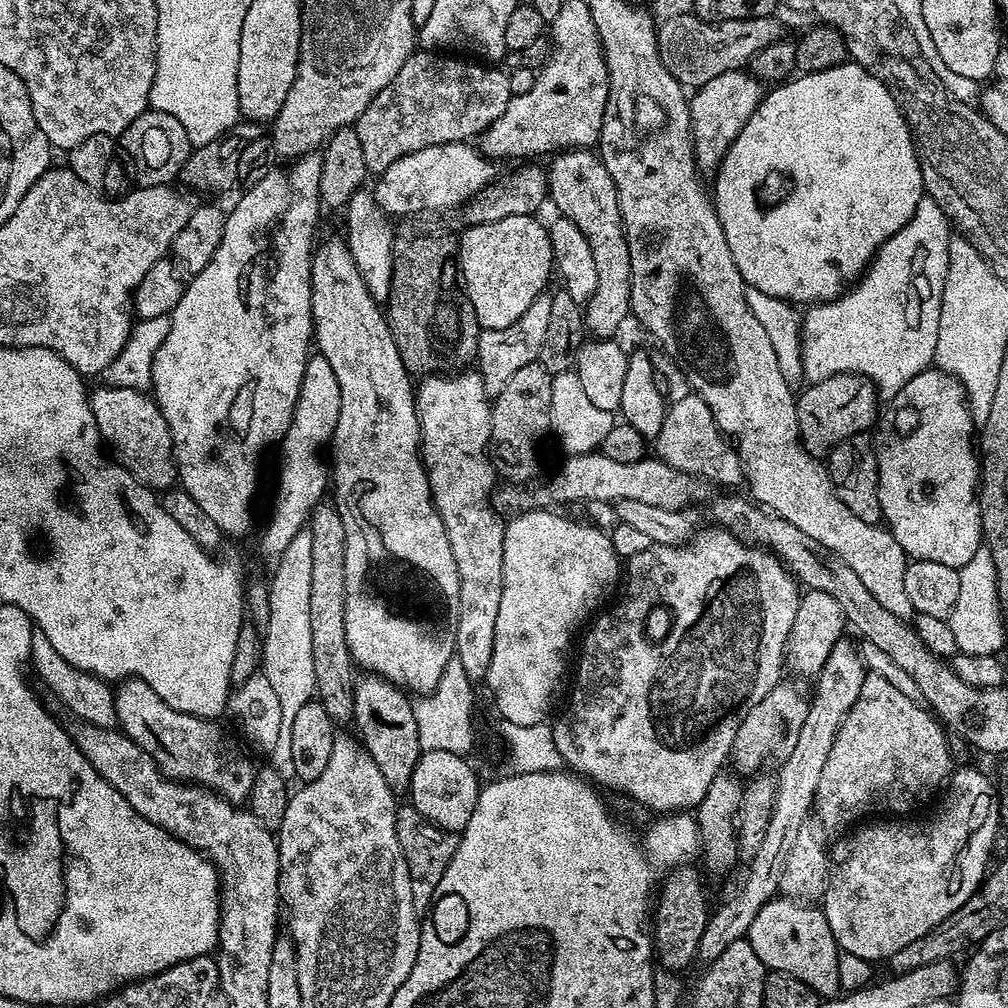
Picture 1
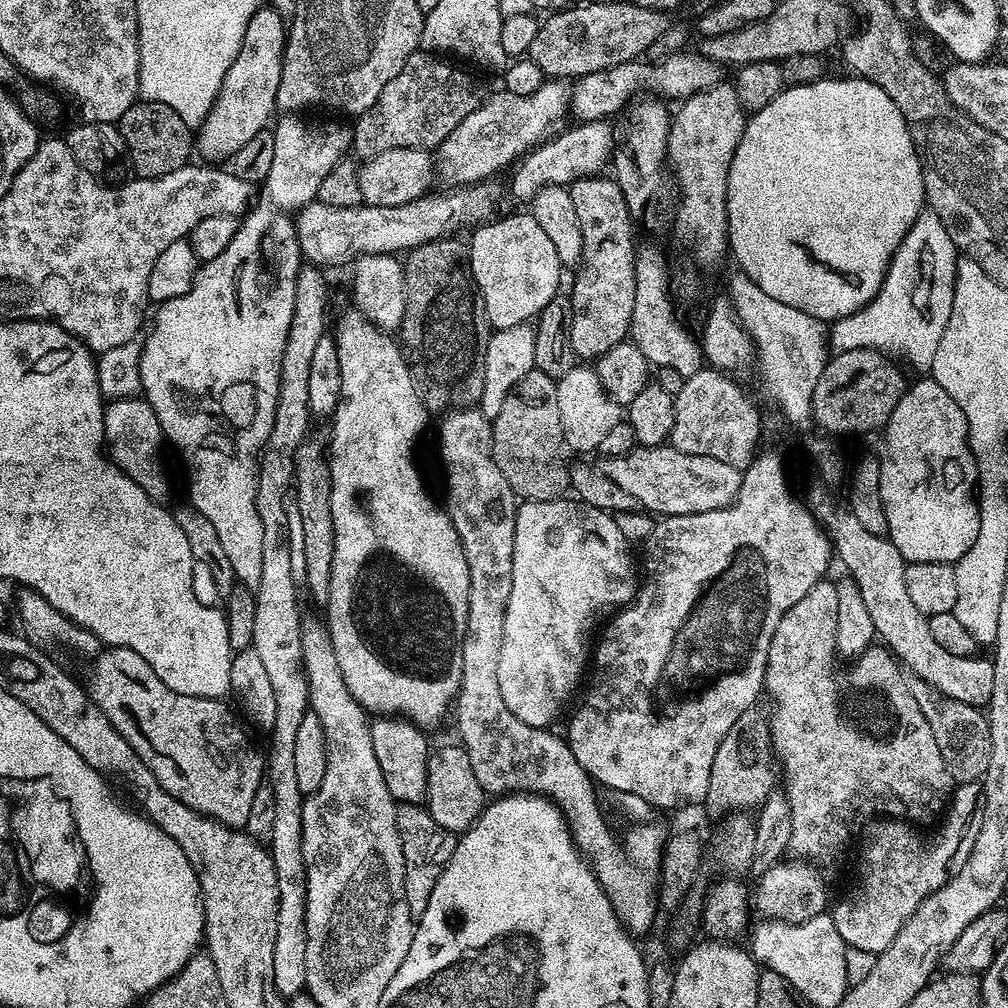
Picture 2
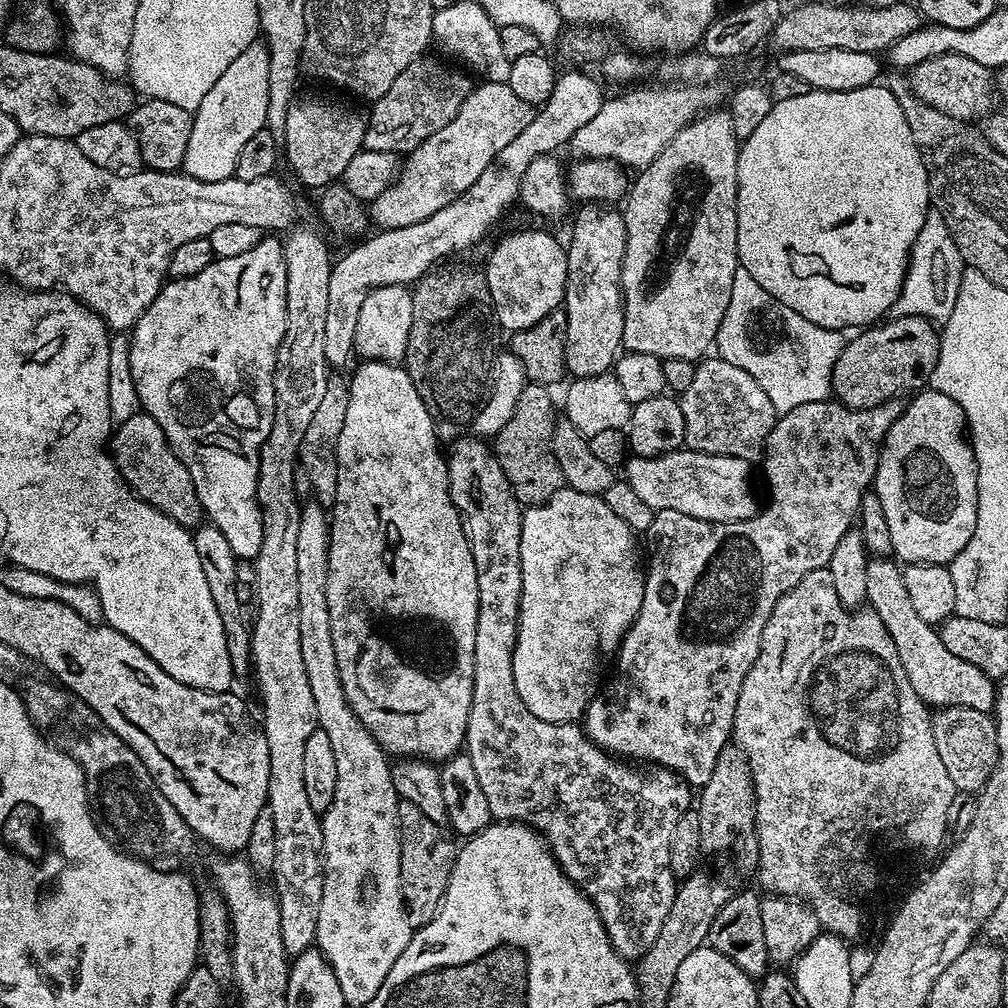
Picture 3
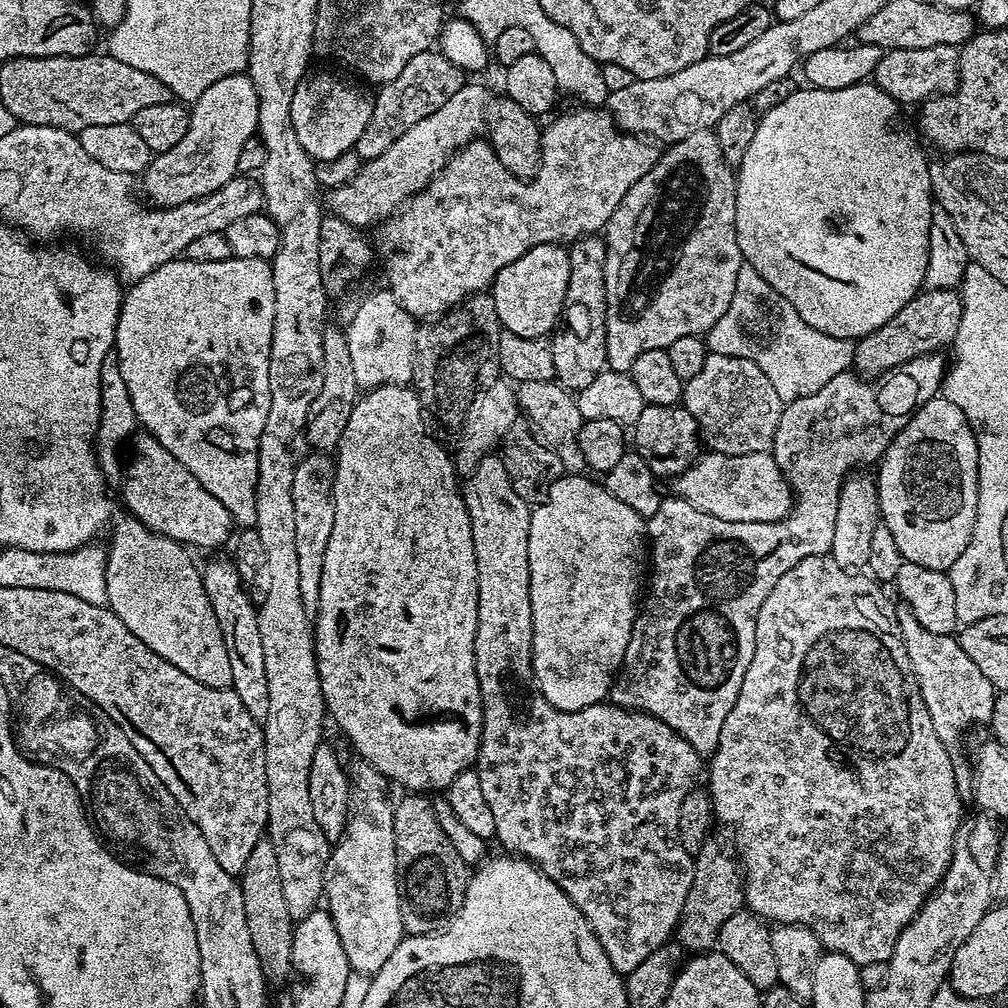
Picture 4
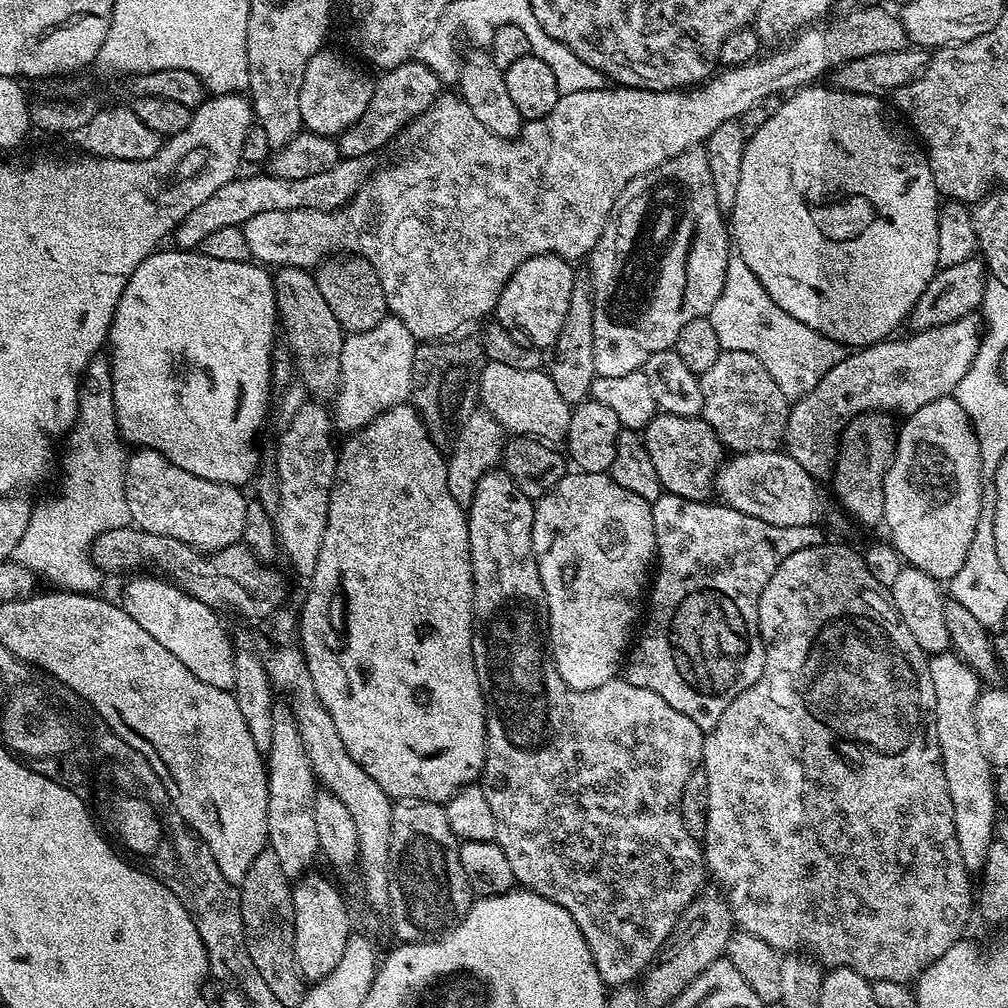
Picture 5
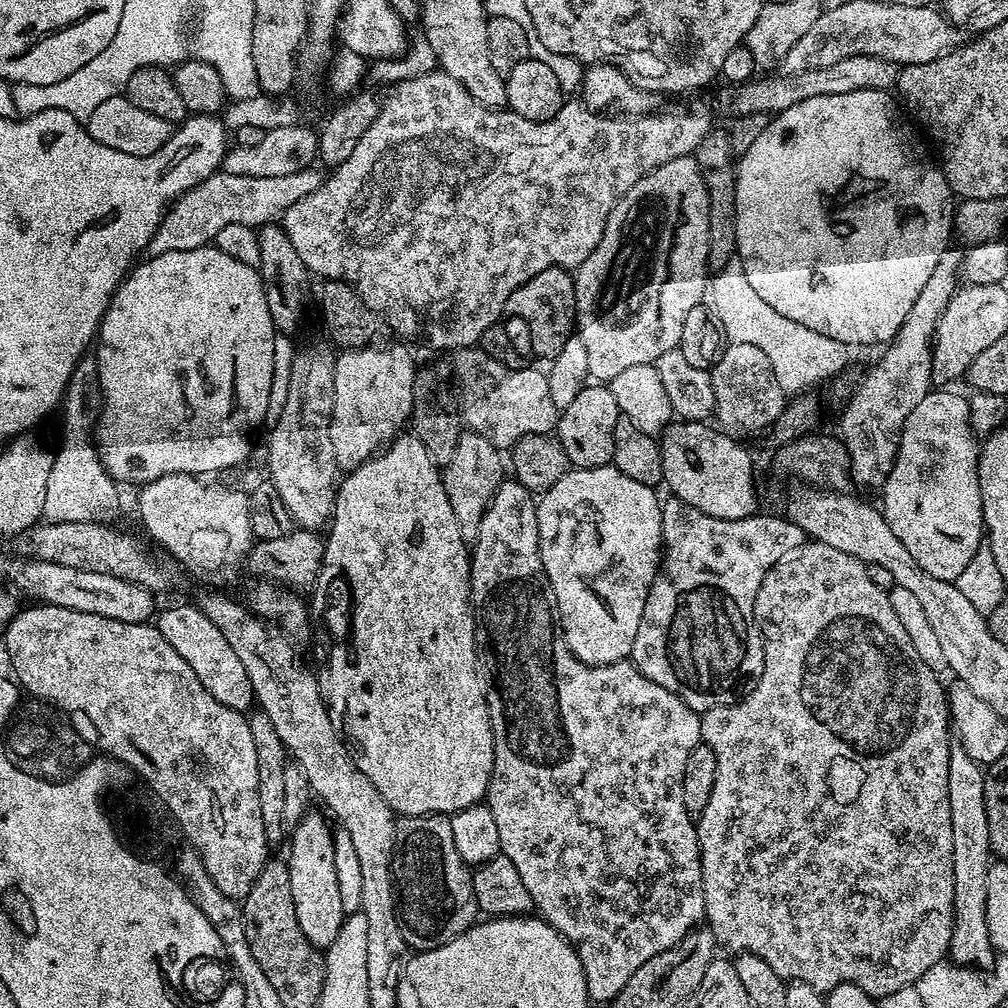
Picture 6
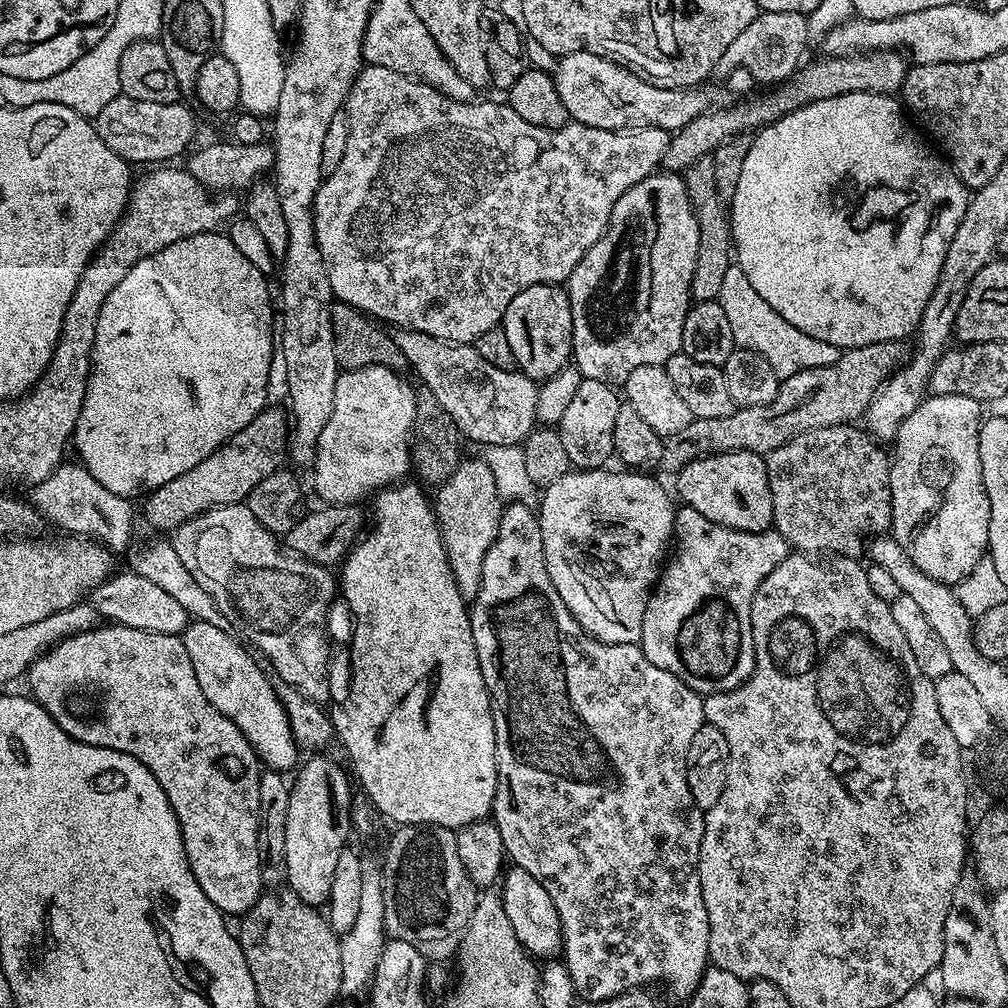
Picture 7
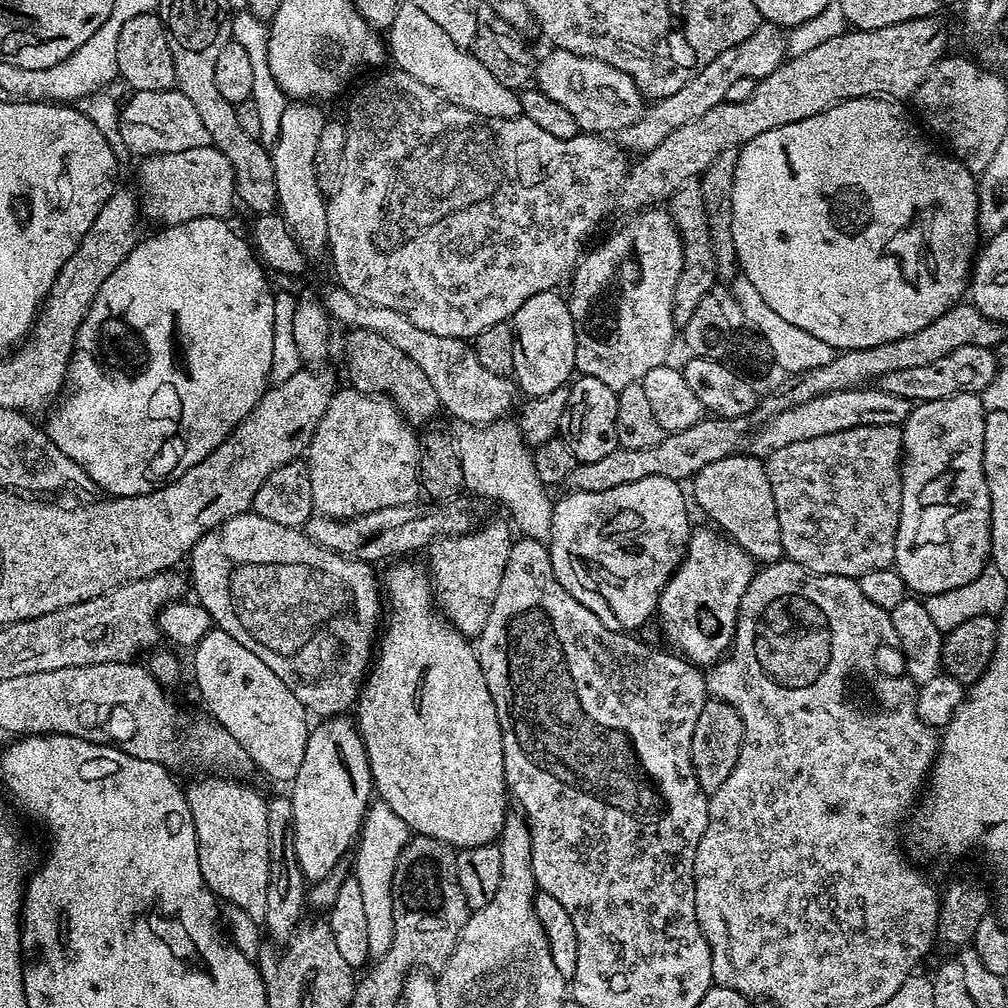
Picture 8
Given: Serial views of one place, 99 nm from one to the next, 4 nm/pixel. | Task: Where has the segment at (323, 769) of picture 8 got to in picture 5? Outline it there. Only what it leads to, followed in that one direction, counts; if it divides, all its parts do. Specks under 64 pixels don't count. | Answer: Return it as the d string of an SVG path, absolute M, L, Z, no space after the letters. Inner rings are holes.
M304 874L292 884L294 902L294 954L300 975L305 981L317 982L326 978L342 958L342 950L350 947L352 920L339 890L324 876Z

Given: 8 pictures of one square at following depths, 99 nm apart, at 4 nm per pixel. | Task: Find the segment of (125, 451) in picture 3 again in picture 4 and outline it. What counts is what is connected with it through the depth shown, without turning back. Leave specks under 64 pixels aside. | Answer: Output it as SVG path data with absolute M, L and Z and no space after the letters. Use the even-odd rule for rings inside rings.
M137 431L127 445L126 463L122 468L123 484L124 504L128 507L125 509L151 532L178 540L193 549L216 548L219 544L229 543L234 532L231 508L214 498L190 468L182 466L158 438L146 431Z

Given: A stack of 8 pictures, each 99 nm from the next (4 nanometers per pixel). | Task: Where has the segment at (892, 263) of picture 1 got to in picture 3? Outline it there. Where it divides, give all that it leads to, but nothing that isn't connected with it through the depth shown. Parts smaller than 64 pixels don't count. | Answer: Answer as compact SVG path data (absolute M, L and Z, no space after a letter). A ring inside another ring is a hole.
M929 210L926 214L926 222L922 222L922 230L918 230L918 238L908 256L908 273L904 275L894 305L895 315L924 316L933 322L948 320L950 310L954 310L954 302L958 298L958 286L965 267L958 246L942 214Z

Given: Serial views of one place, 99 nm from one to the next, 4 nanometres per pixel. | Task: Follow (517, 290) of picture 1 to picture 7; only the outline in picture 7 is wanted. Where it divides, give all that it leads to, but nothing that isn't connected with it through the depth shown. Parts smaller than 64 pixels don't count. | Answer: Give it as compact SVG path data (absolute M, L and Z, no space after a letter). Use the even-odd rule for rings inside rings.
M561 285L526 286L526 290L506 306L502 327L514 350L516 368L523 376L543 382L558 374L558 370L569 367L572 360L572 311L570 298Z

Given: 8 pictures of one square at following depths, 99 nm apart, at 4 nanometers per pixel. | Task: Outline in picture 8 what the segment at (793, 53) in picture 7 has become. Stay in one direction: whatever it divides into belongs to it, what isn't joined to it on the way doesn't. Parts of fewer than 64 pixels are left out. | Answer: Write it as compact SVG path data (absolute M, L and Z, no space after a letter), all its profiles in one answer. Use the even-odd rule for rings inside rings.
M762 22L758 30L750 38L746 38L746 42L738 42L738 46L730 46L730 50L722 50L718 58L706 62L706 66L702 66L702 70L698 70L698 74L694 74L694 78L690 78L690 82L686 82L682 90L649 103L638 118L638 122L626 126L618 133L619 147L629 153L636 152L635 154L654 150L654 146L658 146L662 138L670 138L670 134L674 134L678 126L686 126L686 122L694 122L694 118L702 118L706 110L714 110L714 106L723 104L726 100L726 89L735 81L741 78L754 78L758 81L774 74L774 70L778 70L778 66L783 64L789 55L787 40L785 31L779 25Z

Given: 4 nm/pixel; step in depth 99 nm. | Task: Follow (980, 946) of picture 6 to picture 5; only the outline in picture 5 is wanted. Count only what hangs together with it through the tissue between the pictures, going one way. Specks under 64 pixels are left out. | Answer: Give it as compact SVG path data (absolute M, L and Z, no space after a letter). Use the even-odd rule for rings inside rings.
M952 650L931 657L928 669L934 682L938 750L944 763L946 790L950 790L950 802L954 806L954 834L958 838L958 854L962 854L964 869L969 874L979 874L984 871L986 854L990 854L998 821L994 765L986 758L982 742L978 742L978 726L974 722L982 681L976 671Z

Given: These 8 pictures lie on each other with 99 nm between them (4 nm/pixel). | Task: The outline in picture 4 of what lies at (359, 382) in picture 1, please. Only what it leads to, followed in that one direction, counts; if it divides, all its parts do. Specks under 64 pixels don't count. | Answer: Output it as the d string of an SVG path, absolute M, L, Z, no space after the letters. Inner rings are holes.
M380 384L377 388L367 389L357 399L354 410L350 410L350 418L346 421L346 430L342 430L342 438L338 442L334 453L334 482L332 483L332 501L334 502L334 530L330 530L330 542L326 542L326 558L322 562L322 590L318 590L318 606L314 616L314 639L316 641L316 669L318 678L322 686L324 695L324 706L327 715L344 731L346 739L352 743L352 748L357 752L359 759L363 763L374 766L383 774L384 779L393 785L401 784L404 790L412 794L436 794L439 790L446 790L458 774L469 771L475 765L476 756L480 753L480 735L482 734L482 722L484 721L484 711L482 710L482 698L480 697L480 683L476 673L476 655L474 654L474 642L476 641L476 631L478 630L478 562L474 558L474 530L470 526L470 514L464 505L461 485L456 484L458 473L453 457L428 433L428 428L424 425L426 413L420 407L420 400L416 397L416 390L411 386L402 384Z

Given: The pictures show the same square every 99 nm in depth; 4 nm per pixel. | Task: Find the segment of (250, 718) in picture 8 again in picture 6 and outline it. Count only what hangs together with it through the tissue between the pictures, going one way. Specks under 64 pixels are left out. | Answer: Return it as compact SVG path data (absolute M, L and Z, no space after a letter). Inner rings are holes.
M195 603L180 604L177 608L168 608L162 612L159 613L160 620L158 616L160 632L166 642L170 642L170 646L174 646L182 658L186 658L190 670L198 674L198 682L202 682L202 686L206 686L206 690L210 690L210 694L222 702L222 706L247 713L254 704L250 678L246 674L246 666L242 666L238 654L234 654L230 647L230 642L222 638L222 630L218 630L218 626L214 626L214 622L210 622L210 618L206 618L206 614L202 614Z

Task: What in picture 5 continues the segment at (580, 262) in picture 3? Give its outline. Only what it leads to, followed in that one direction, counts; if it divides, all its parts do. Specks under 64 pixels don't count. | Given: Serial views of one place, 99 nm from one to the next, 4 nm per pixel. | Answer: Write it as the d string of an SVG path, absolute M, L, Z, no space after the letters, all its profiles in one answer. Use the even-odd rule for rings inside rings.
M577 278L570 294L570 310L566 310L562 330L558 334L554 347L551 349L552 368L550 375L558 394L567 404L577 405L589 399L592 383L597 374L594 370L594 306L592 305L592 288L587 279Z

